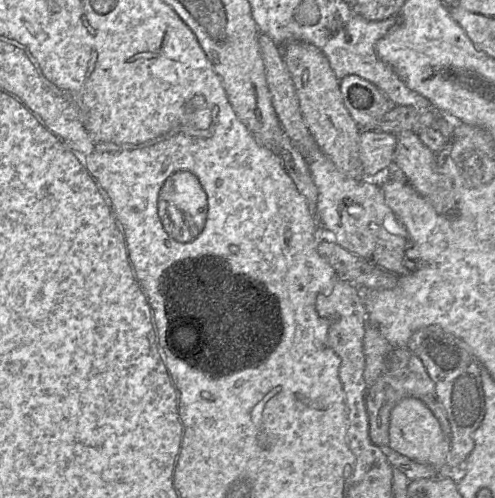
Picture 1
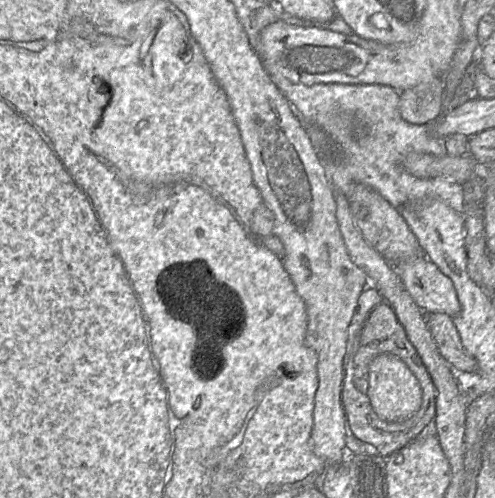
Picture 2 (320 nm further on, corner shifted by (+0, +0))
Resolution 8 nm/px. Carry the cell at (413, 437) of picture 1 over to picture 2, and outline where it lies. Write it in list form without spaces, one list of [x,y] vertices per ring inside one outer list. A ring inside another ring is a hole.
[[[389,353],[376,356],[369,365],[367,396],[377,416],[387,422],[402,422],[415,414],[422,403],[422,391],[417,378],[407,365]]]

